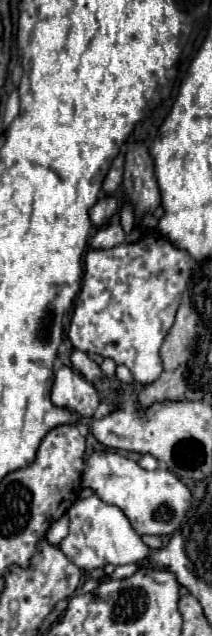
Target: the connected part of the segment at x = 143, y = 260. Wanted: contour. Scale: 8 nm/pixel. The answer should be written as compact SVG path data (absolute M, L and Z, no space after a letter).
M150 231L136 243L122 243L112 249L90 249L84 259L82 291L76 299L68 337L72 345L86 353L100 353L114 359L116 365L126 365L134 379L142 385L154 383L162 373L160 347L174 323L176 309L180 305L182 291L190 279L190 255L184 249L174 247L162 233Z

